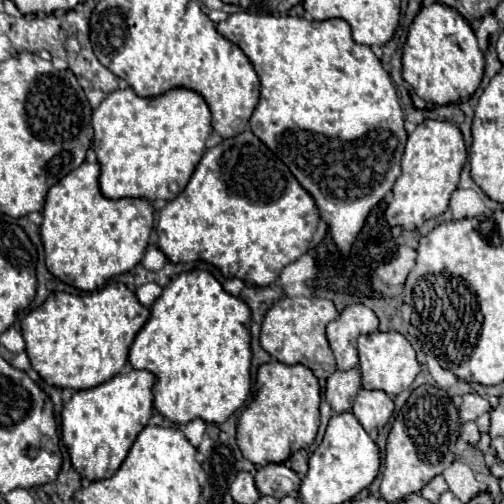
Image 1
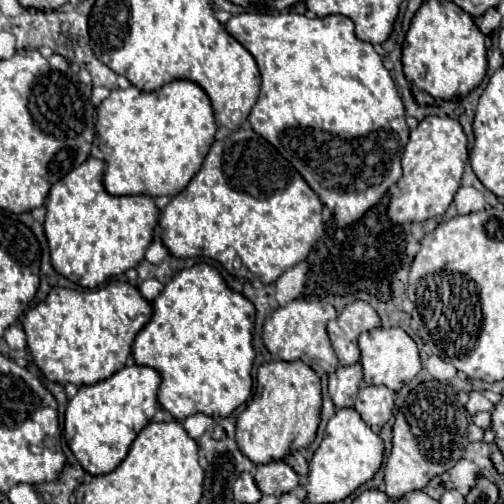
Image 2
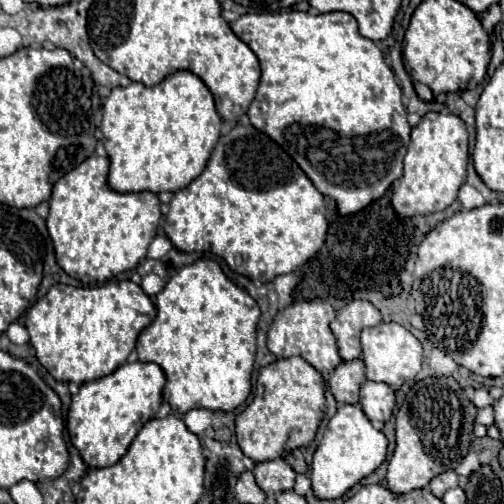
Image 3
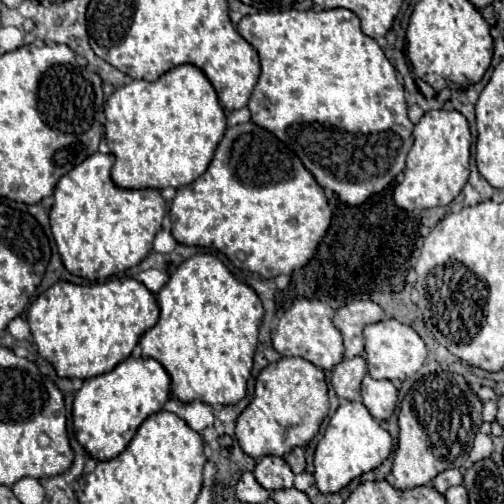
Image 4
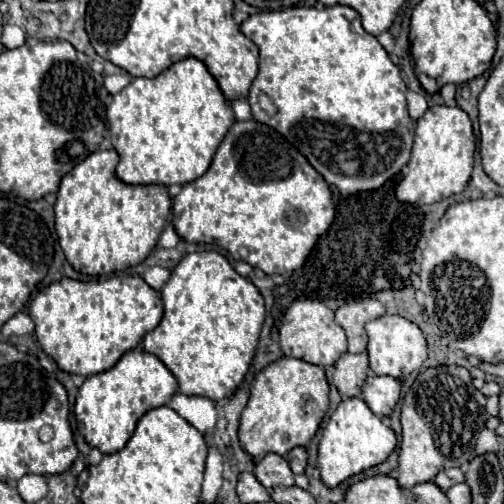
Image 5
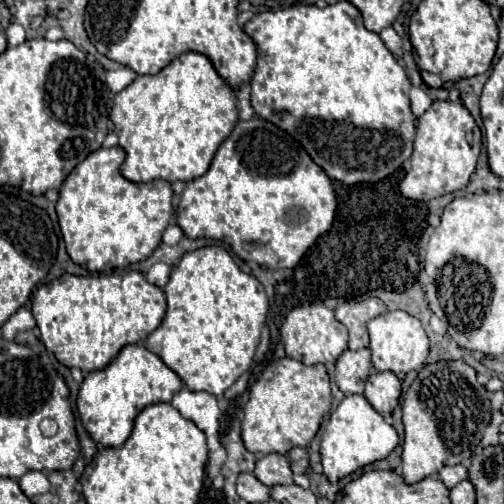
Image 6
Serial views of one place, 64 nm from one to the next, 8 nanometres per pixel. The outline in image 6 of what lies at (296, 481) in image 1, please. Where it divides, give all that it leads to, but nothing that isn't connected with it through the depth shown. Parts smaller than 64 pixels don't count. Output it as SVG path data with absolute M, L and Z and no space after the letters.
M266 454L260 460L256 460L254 476L266 486L292 484L292 470L284 454Z

